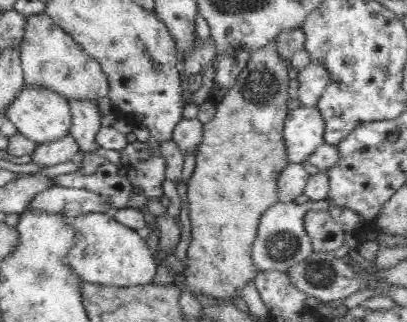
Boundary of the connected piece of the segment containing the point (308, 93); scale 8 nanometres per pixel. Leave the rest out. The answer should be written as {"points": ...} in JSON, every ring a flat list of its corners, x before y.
{"points":[[311,64,305,69,298,71,297,81,299,88,297,88,294,96,299,100,301,106,318,106,325,88,329,85,329,71,323,64]]}

